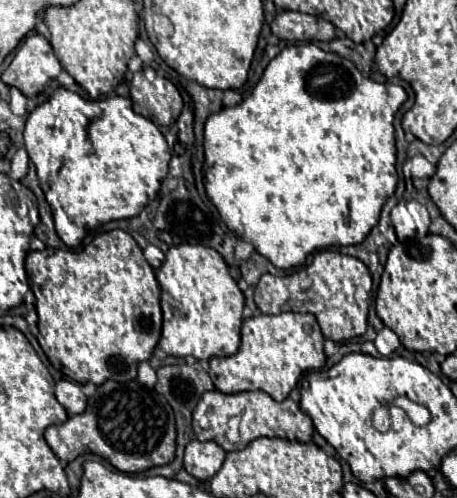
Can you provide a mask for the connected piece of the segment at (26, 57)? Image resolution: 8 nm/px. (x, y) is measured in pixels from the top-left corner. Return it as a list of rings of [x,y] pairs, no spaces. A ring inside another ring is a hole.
[[[35,33],[21,43],[11,65],[3,73],[3,81],[17,87],[23,95],[33,97],[61,71],[61,63],[53,53],[51,43],[43,35]]]

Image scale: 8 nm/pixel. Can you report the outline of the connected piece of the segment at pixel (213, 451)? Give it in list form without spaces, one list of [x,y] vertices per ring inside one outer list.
[[[193,439],[185,447],[185,471],[199,481],[209,481],[221,469],[225,455],[217,443]]]

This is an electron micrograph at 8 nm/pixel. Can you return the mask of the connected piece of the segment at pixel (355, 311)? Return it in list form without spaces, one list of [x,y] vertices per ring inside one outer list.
[[[319,251],[309,267],[285,277],[265,273],[255,287],[255,303],[261,313],[275,315],[281,311],[307,311],[317,317],[325,335],[335,343],[359,337],[367,331],[367,309],[371,293],[371,273],[355,257],[335,251]]]

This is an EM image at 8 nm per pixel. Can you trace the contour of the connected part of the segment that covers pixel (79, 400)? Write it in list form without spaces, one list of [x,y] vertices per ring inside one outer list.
[[[67,379],[57,381],[57,385],[55,385],[55,397],[67,409],[69,415],[81,413],[87,407],[87,397],[83,395],[81,385],[73,383],[73,381],[67,381]]]

